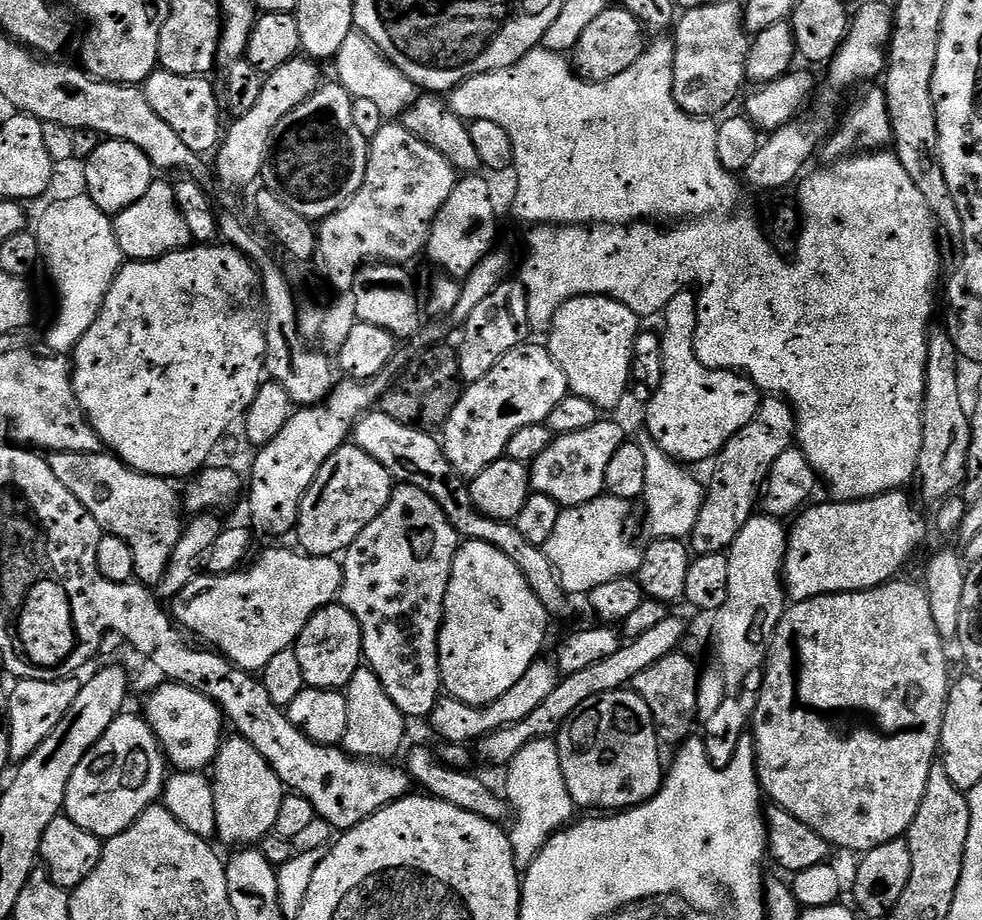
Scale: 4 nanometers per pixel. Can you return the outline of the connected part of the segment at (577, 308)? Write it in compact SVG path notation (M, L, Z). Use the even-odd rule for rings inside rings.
M579 296L563 304L556 311L552 326L546 333L546 347L554 362L562 366L562 374L566 374L569 393L590 398L590 402L601 410L618 407L628 392L628 379L632 376L632 351L636 348L640 324L641 317L635 316L629 308L622 306L622 302L611 300L609 296Z

